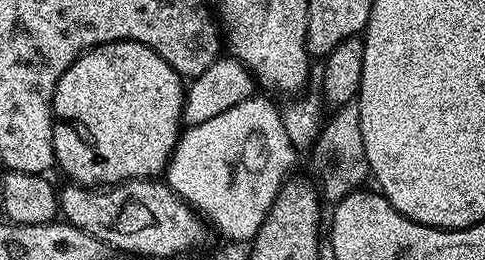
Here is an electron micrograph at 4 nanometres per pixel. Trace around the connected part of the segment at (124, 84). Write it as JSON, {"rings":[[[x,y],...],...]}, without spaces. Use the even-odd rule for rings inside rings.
{"rings":[[[114,41],[108,45],[98,45],[96,49],[89,49],[78,57],[61,75],[61,79],[55,88],[55,98],[51,101],[51,111],[55,126],[53,127],[53,147],[55,148],[55,165],[63,168],[63,173],[74,184],[88,187],[110,187],[118,185],[121,181],[137,181],[140,179],[155,179],[166,170],[171,162],[171,152],[181,136],[181,122],[183,120],[183,94],[185,92],[184,78],[157,51],[153,51],[148,45],[142,45],[136,41]]]}

